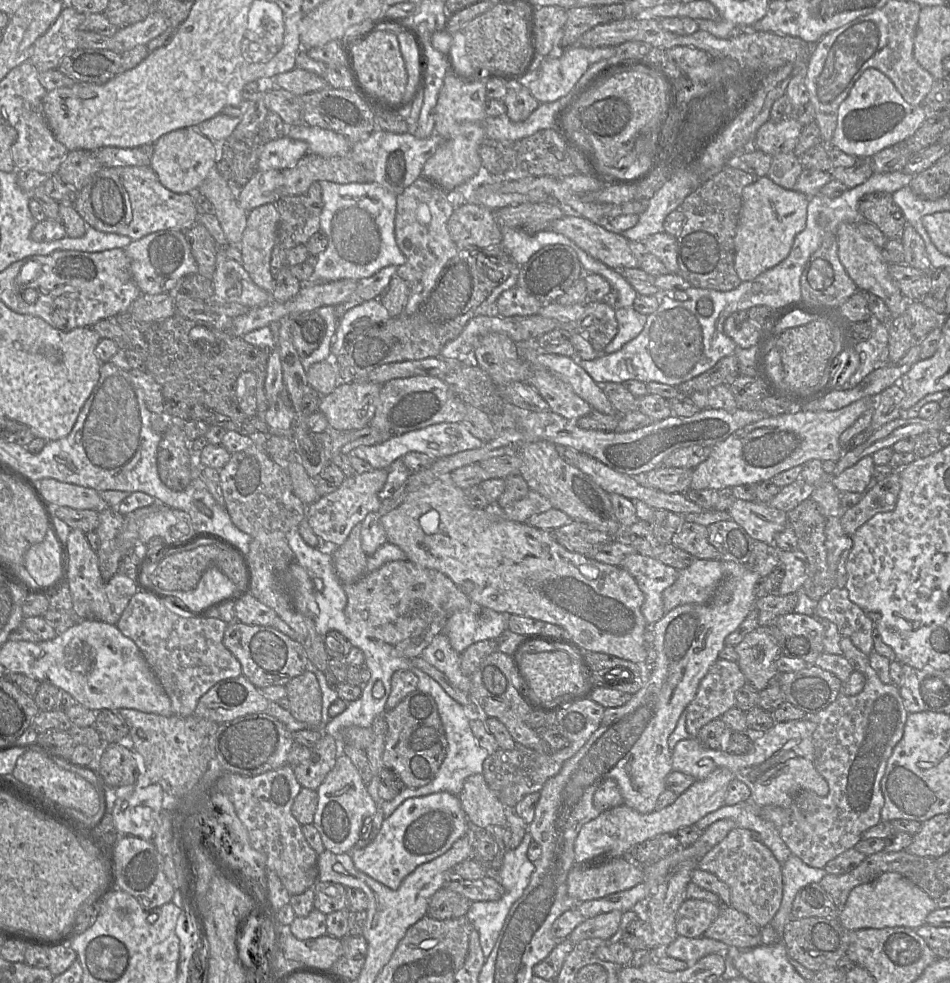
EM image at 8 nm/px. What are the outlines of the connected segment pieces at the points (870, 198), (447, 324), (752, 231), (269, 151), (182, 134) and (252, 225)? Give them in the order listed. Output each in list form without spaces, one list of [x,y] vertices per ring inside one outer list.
[[[876,191],[861,197],[860,214],[878,227],[889,240],[902,240],[906,219],[892,194]]]
[[[502,241],[501,244],[488,248],[460,248],[457,255],[446,263],[434,287],[413,314],[401,314],[385,322],[364,326],[359,330],[356,327],[351,331],[347,339],[346,350],[343,350],[337,358],[341,379],[346,383],[365,381],[373,370],[382,365],[439,356],[442,348],[462,332],[470,319],[479,314],[480,305],[492,290],[508,279],[515,268],[514,264],[502,245]]]
[[[768,176],[745,186],[734,239],[735,270],[742,282],[751,281],[762,272],[787,258],[795,236],[804,230],[810,198],[794,189],[785,189]]]
[[[283,136],[266,142],[258,160],[258,170],[280,170],[293,167],[309,152],[309,146],[301,140]]]
[[[187,127],[164,134],[154,143],[150,167],[161,184],[170,191],[178,194],[194,193],[220,159],[220,146],[197,128]]]
[[[275,203],[251,210],[239,244],[244,269],[253,282],[269,294],[274,291],[270,260],[277,244],[278,223],[279,213]]]

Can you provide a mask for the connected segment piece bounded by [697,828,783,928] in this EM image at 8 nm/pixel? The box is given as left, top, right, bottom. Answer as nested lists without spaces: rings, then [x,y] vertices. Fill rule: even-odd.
[[[732,829],[698,863],[697,868],[710,872],[730,888],[730,906],[747,915],[758,927],[769,925],[780,908],[783,897],[781,864],[755,832]]]

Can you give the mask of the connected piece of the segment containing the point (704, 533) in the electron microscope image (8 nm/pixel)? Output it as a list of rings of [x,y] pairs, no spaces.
[[[683,521],[671,543],[696,559],[719,559],[717,549],[709,541],[708,528],[704,525]]]

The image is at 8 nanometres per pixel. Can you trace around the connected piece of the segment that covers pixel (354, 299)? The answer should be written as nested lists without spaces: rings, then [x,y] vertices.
[[[390,265],[382,268],[371,277],[357,281],[355,292],[345,302],[335,306],[337,317],[340,319],[349,309],[370,299],[377,298],[396,275],[397,270],[397,266]]]

